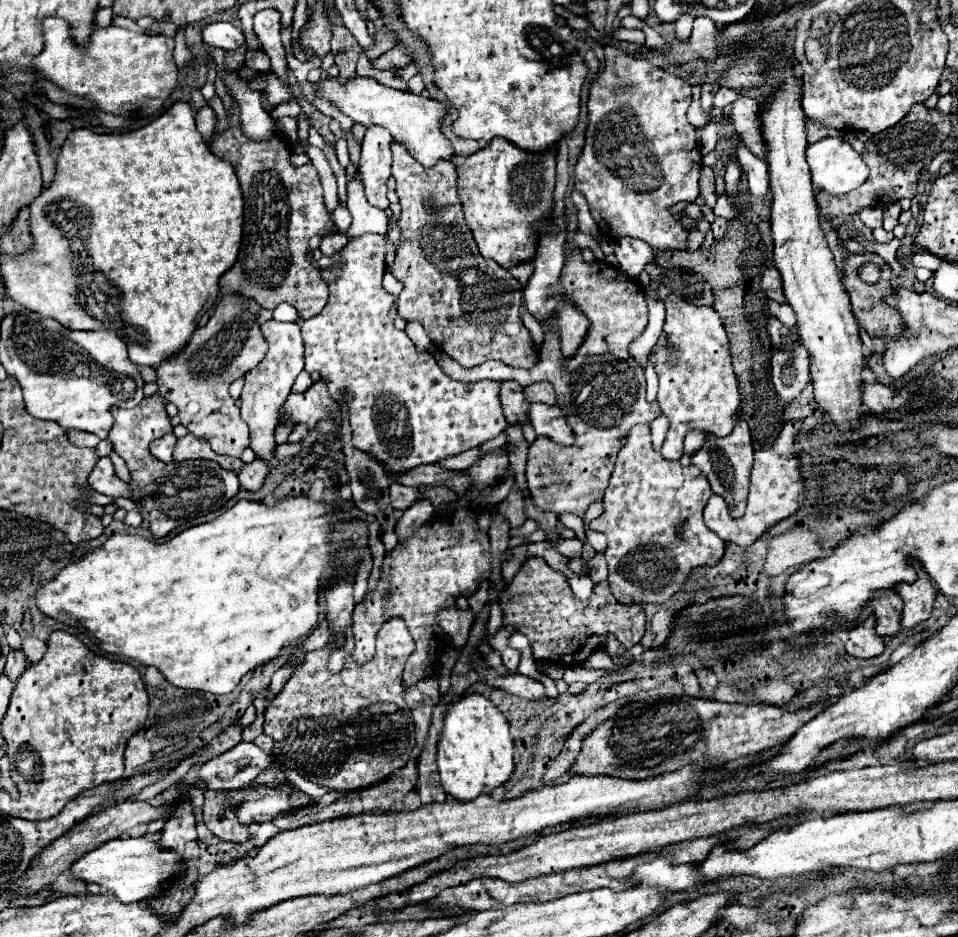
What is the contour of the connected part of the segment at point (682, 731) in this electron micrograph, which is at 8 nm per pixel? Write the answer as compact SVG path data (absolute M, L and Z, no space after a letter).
M652 696L646 700L634 700L622 706L586 738L570 774L604 774L640 780L674 772L692 762L700 768L722 766L730 760L786 744L802 724L820 714L830 702L832 698L826 698L808 708L790 712L782 706L764 702L726 704L686 696Z

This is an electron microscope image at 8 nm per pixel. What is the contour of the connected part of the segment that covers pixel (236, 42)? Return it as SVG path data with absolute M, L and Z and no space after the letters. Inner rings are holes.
M214 22L214 24L208 24L202 30L202 38L204 38L206 44L224 48L226 52L236 52L238 48L242 48L246 44L246 38L244 38L242 30L238 30L230 22Z

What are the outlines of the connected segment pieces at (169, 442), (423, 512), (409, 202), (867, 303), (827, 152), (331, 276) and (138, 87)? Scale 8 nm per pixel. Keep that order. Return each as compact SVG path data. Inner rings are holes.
M170 432L170 434L164 434L162 438L158 438L158 440L154 440L152 444L150 444L150 452L152 452L152 456L156 456L158 460L162 460L162 462L170 462L172 460L172 452L174 452L174 446L176 446L176 436Z
M416 500L410 508L404 510L402 518L398 520L396 528L398 528L398 538L404 540L410 534L414 534L434 512L434 506L430 500Z
M392 142L392 176L396 178L396 194L400 198L402 244L396 250L392 274L404 284L396 306L398 316L406 322L418 320L430 340L452 360L464 368L478 366L486 360L502 360L512 368L532 368L538 364L538 354L530 332L520 320L520 288L522 284L500 264L484 260L476 248L472 232L468 230L462 214L462 204L456 194L456 166L450 160L438 160L432 168L424 168L404 148Z
M848 254L846 262L844 262L844 274L846 274L846 290L850 294L850 302L852 302L852 310L854 310L854 316L856 320L860 322L860 326L866 328L866 332L870 336L880 336L880 332L888 332L888 336L896 336L896 332L900 332L900 316L896 316L896 312L888 312L888 308L884 308L884 304L880 304L880 292L884 292L884 288L890 286L890 266L876 254ZM864 262L874 262L880 266L882 274L880 274L880 280L876 284L868 284L864 280L860 280L860 266Z
M822 138L806 148L812 184L830 194L846 194L868 178L862 156L842 138Z
M336 252L334 256L332 256L332 266L330 268L322 268L320 270L320 274L322 274L322 280L326 282L326 284L332 284L338 276L340 276L340 270L342 270L342 262L340 262L340 252Z
M44 18L44 48L40 54L32 56L32 68L66 94L80 96L102 112L134 118L136 114L150 116L156 112L176 86L178 68L172 58L172 36L150 36L118 26L94 26L88 46L84 46L72 38L70 30L70 24L62 18Z

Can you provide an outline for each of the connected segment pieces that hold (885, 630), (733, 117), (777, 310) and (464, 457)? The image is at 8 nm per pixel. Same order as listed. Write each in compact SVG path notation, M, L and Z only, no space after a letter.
M878 590L872 596L872 608L876 616L876 634L888 638L900 630L902 600L894 590Z
M738 94L738 98L730 104L730 122L734 124L740 140L760 158L764 158L764 146L760 144L760 120L756 120L756 112L760 112L758 102L746 94Z
M770 302L770 314L774 318L778 318L784 326L792 328L796 324L796 316L792 316L792 308L788 308L788 304L778 304L778 302Z
M476 448L476 450L466 450L462 454L456 454L456 456L450 456L446 460L438 460L436 466L442 466L442 468L454 468L454 470L466 470L470 468L478 458L482 456L482 452Z

